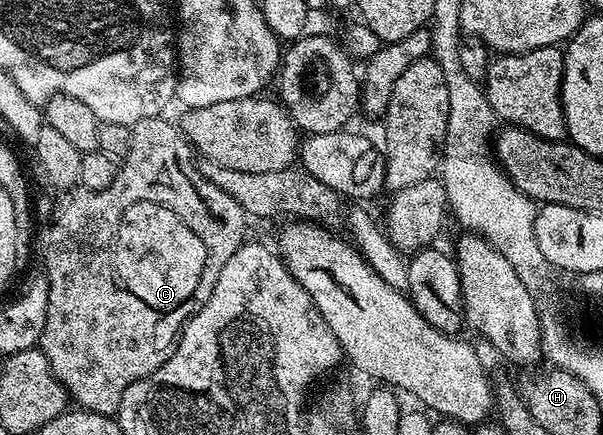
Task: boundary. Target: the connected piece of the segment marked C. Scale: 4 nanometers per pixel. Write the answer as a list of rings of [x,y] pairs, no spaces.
[[[162,115],[153,118],[141,118],[141,122],[130,125],[131,141],[127,155],[122,157],[119,164],[119,173],[105,190],[94,192],[82,186],[76,186],[64,191],[63,196],[55,204],[55,213],[51,216],[51,225],[47,228],[47,237],[43,240],[43,268],[47,277],[47,289],[49,290],[49,306],[45,314],[45,330],[41,334],[38,347],[42,348],[45,358],[49,358],[49,366],[55,377],[63,384],[63,389],[72,401],[75,400],[80,409],[88,412],[96,412],[102,416],[111,416],[118,413],[119,403],[123,397],[123,391],[133,382],[143,380],[153,370],[157,370],[166,362],[173,353],[175,345],[179,342],[179,334],[182,332],[188,320],[197,315],[201,306],[209,302],[213,294],[213,286],[217,286],[217,274],[221,274],[221,266],[233,258],[235,251],[245,242],[243,227],[249,222],[243,208],[233,198],[213,186],[212,182],[202,177],[198,169],[193,149],[183,136],[178,127],[175,128],[169,121],[163,120]]]

